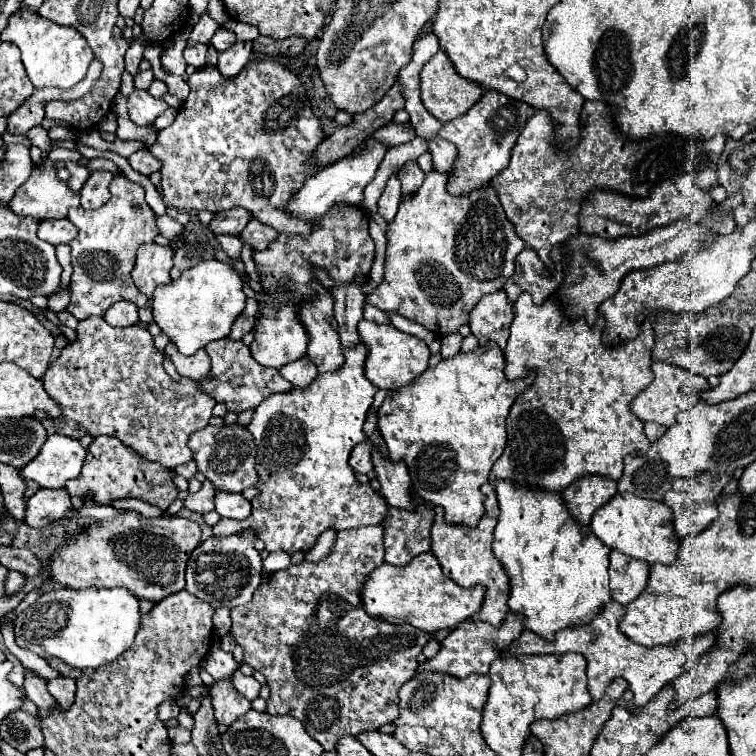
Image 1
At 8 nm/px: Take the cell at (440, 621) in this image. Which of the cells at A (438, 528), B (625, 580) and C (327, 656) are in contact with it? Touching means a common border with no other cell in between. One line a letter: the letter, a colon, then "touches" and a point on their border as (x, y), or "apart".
A: touches (459, 584)
B: apart
C: touches (363, 602)

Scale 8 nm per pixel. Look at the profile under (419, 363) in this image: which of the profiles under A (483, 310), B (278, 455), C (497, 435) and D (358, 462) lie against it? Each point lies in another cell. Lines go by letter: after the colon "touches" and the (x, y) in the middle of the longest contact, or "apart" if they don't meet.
A: apart
B: touches (364, 366)
C: touches (409, 381)
D: apart

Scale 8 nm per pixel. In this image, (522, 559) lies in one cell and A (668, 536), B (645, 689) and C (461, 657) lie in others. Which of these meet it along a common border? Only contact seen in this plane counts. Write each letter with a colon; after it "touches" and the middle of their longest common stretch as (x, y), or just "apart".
A: touches (599, 538)
B: touches (564, 627)
C: touches (520, 615)

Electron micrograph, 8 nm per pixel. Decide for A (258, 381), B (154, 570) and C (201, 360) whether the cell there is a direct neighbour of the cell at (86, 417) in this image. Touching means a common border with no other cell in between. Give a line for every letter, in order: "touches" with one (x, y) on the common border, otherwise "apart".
A: touches (207, 392)
B: apart
C: touches (191, 378)

